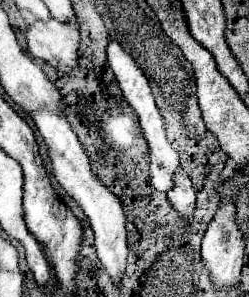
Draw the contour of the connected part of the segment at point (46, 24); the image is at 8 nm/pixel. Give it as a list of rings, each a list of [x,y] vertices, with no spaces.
[[[57,19],[33,21],[25,29],[27,51],[41,61],[55,65],[59,71],[71,71],[77,65],[79,27]]]

